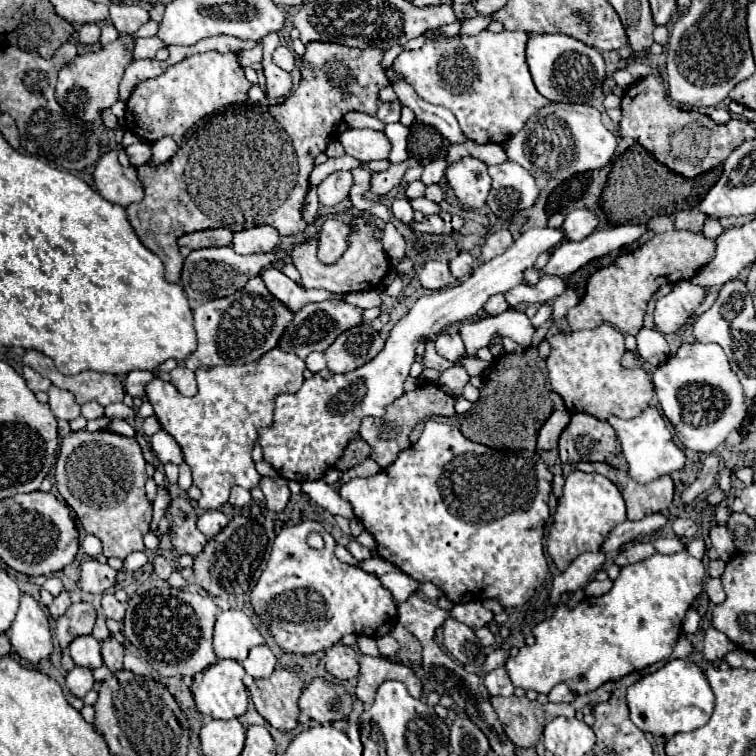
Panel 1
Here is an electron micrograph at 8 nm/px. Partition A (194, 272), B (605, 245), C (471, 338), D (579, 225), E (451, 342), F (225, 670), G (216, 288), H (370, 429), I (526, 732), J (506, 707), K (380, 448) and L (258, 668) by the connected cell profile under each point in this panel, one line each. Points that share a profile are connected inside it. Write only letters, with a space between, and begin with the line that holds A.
A G
B
C
D
E
F
H K
I J
L

